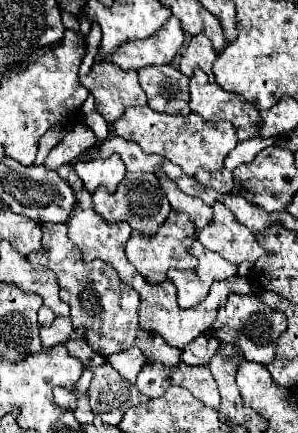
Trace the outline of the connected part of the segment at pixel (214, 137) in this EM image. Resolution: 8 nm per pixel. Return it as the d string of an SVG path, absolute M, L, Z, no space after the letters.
M132 106L126 114L114 122L114 132L124 140L136 142L146 154L160 154L170 162L178 164L188 176L194 176L200 168L204 170L220 170L224 166L224 158L238 144L236 132L230 124L204 124L200 116L188 114L184 116L168 116L154 112L150 106Z

